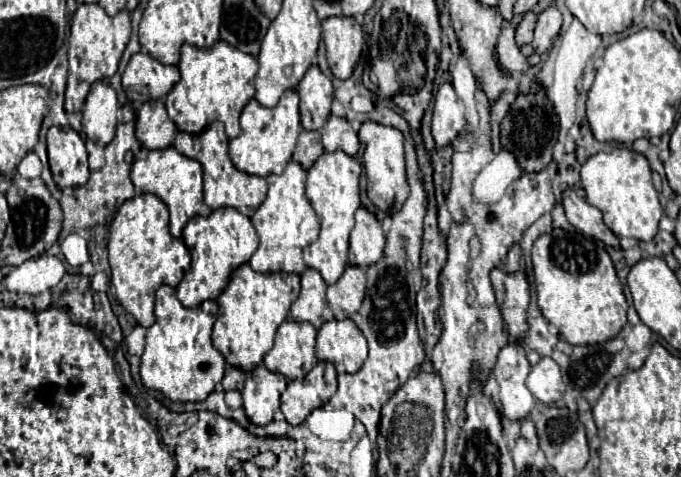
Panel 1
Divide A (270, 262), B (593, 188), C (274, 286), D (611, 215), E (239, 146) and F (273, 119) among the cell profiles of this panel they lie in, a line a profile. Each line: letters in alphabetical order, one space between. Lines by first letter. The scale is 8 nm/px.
A
B D
C
E F

